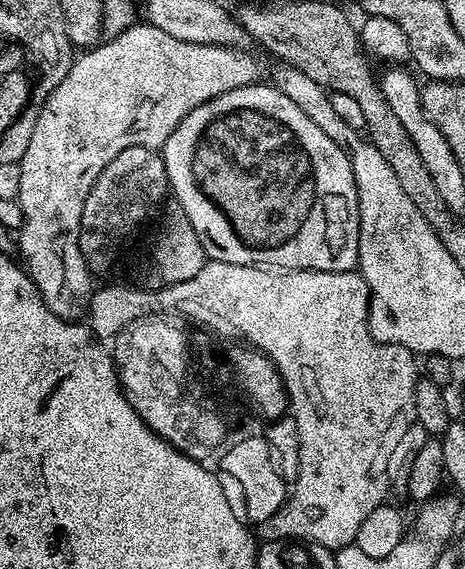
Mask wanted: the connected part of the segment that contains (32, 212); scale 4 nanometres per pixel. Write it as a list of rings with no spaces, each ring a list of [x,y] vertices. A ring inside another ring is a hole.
[[[137,21],[122,34],[105,38],[73,58],[72,68],[38,113],[34,133],[30,133],[30,145],[26,145],[26,153],[19,161],[22,185],[18,202],[24,218],[18,232],[19,258],[50,313],[73,321],[83,320],[88,314],[94,276],[82,257],[78,237],[82,209],[94,181],[98,181],[98,173],[102,173],[102,169],[106,169],[106,165],[127,147],[163,148],[182,117],[198,109],[198,105],[222,93],[230,93],[230,89],[242,89],[261,82],[260,63],[250,52],[239,47],[178,41],[178,37],[162,33],[162,29],[147,21]]]

